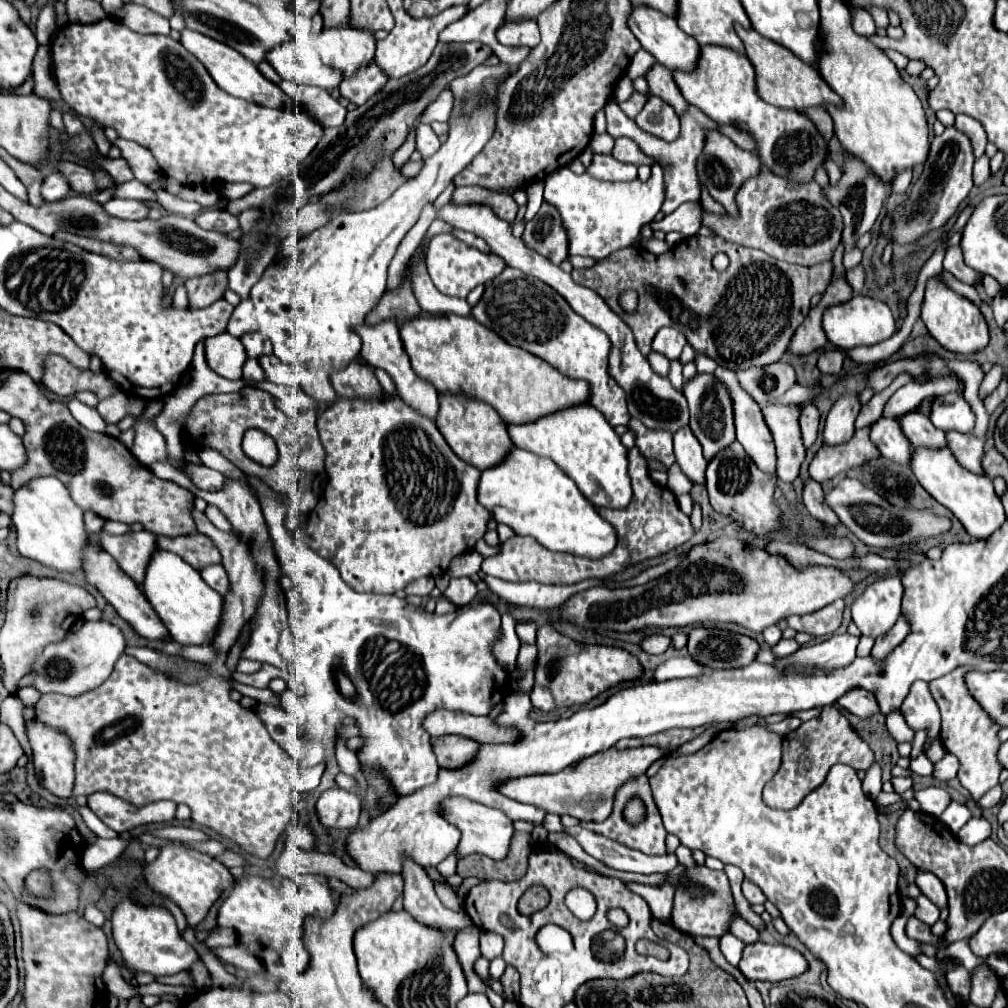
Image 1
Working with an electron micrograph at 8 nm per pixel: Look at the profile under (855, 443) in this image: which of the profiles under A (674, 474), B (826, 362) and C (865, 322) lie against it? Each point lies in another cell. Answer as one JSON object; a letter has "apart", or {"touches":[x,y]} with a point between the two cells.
{"A":"apart","B":"apart","C":"apart"}

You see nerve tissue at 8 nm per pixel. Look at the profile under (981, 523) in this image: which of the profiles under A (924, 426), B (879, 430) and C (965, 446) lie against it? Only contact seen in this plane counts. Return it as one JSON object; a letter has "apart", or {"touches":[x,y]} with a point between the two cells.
{"A":{"touches":[929,448]},"B":{"touches":[911,457]},"C":{"touches":[961,465]}}

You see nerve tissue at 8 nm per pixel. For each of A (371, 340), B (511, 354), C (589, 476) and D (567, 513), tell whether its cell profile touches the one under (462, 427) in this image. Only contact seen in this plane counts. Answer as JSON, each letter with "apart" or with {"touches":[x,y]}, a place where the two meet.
{"A":{"touches":[439,407]},"B":{"touches":[477,400]},"C":{"touches":[509,435]},"D":{"touches":[501,461]}}

